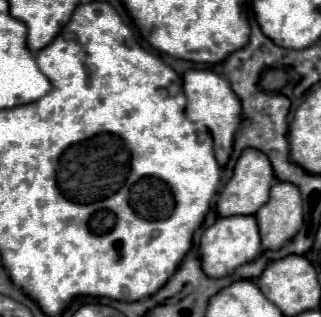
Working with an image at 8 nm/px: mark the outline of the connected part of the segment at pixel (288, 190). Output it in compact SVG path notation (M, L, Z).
M276 181L270 191L270 201L256 213L262 247L280 249L304 225L302 197L296 185Z

